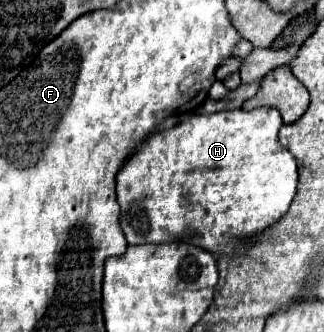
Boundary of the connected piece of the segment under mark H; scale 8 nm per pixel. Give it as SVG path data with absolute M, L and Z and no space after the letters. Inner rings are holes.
M257 107L253 111L233 109L233 111L219 111L219 113L191 113L175 127L151 133L149 137L141 139L141 143L137 143L135 151L127 157L127 161L123 163L123 167L117 173L117 203L121 207L119 225L127 237L127 243L167 243L167 241L187 239L189 235L199 233L199 245L203 249L211 251L215 257L241 251L243 243L239 243L241 239L237 239L237 237L251 237L255 233L261 233L275 221L279 221L287 213L287 209L295 197L295 191L297 191L297 177L299 177L297 161L295 161L293 153L279 143L277 133L279 133L281 125L283 125L281 113L275 107Z

